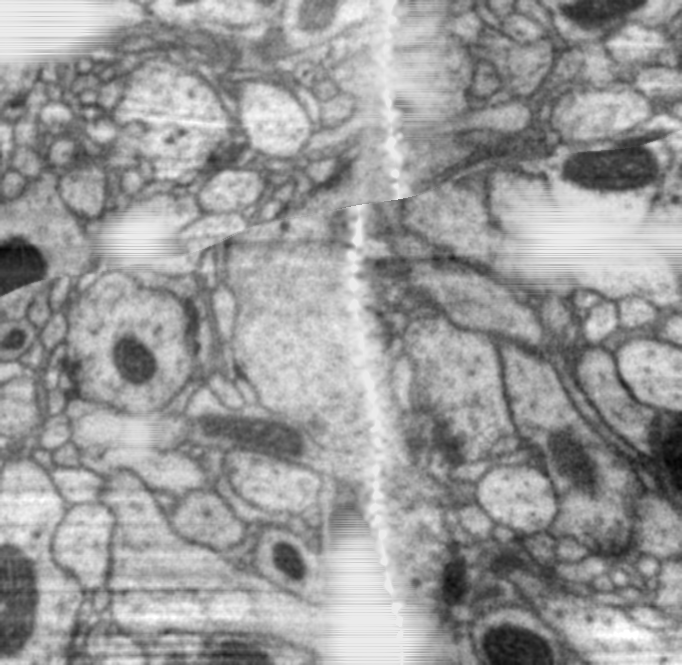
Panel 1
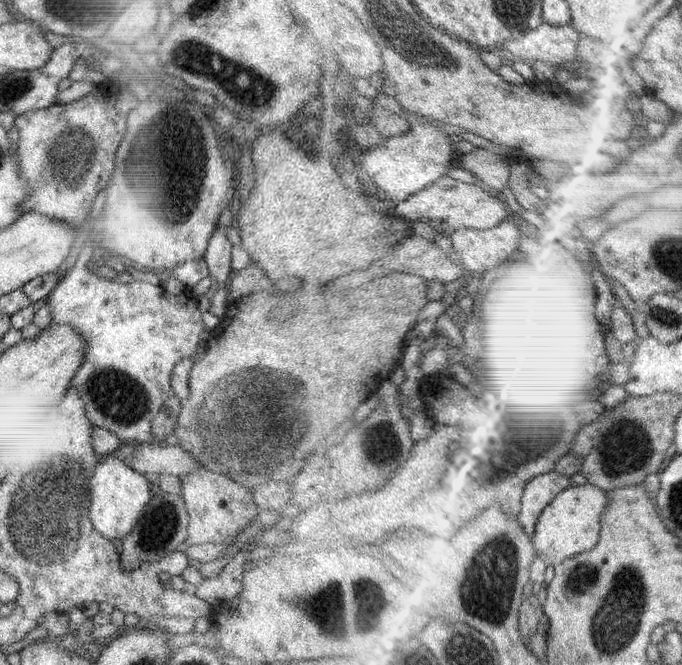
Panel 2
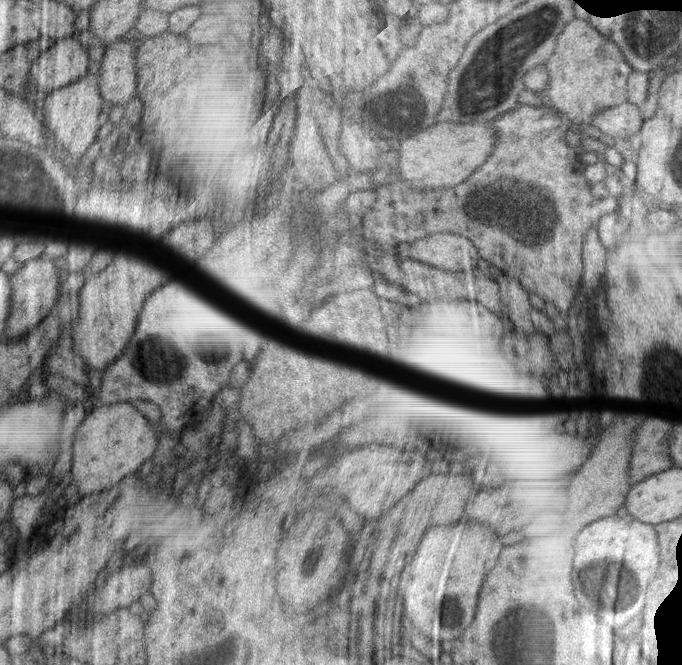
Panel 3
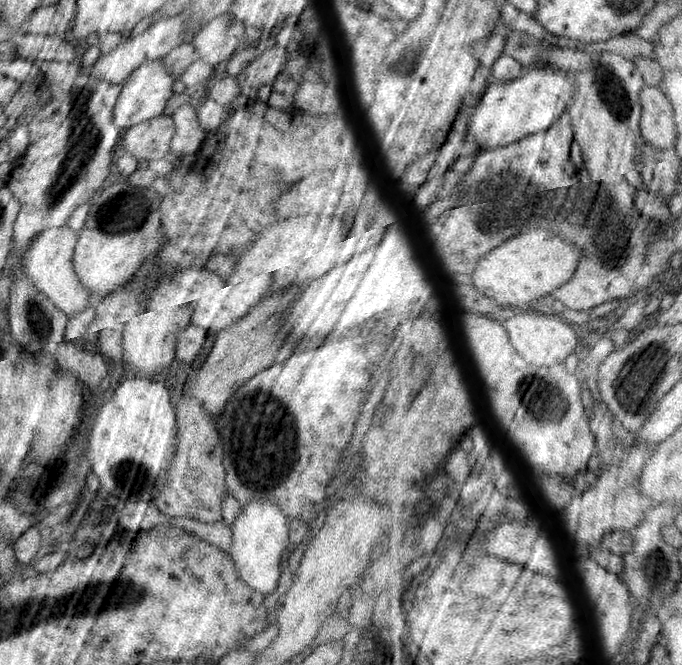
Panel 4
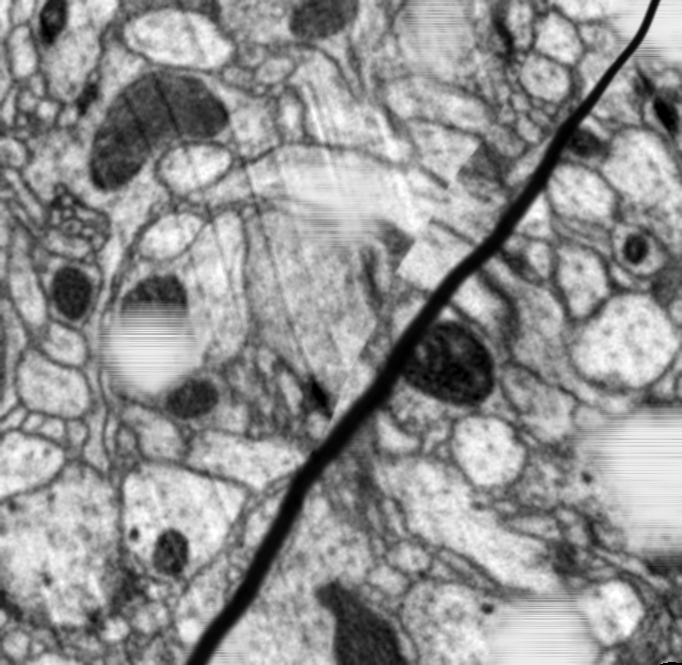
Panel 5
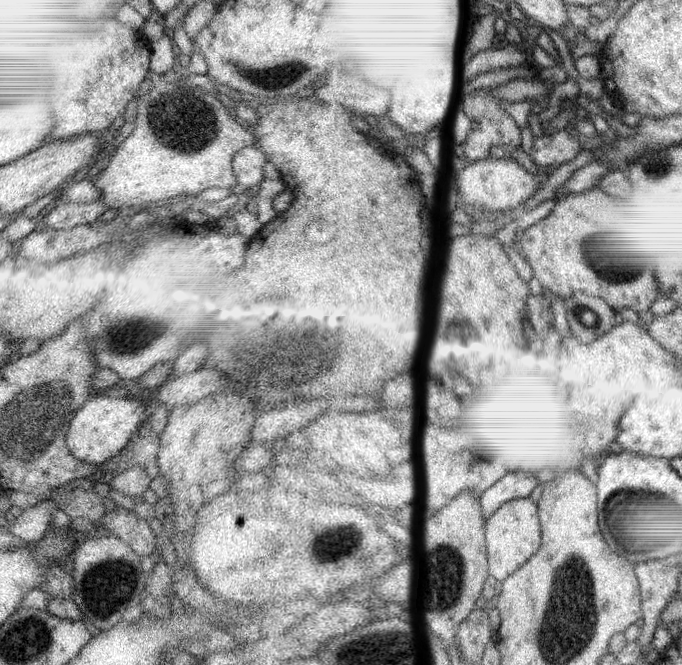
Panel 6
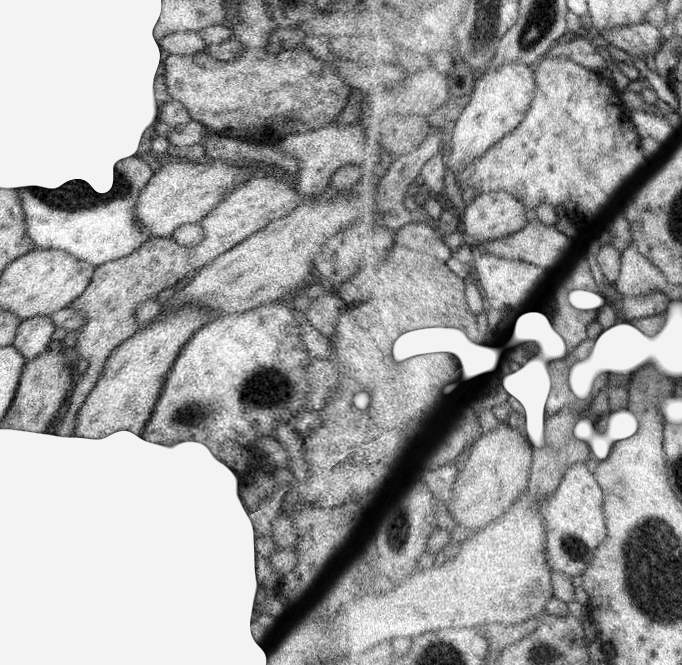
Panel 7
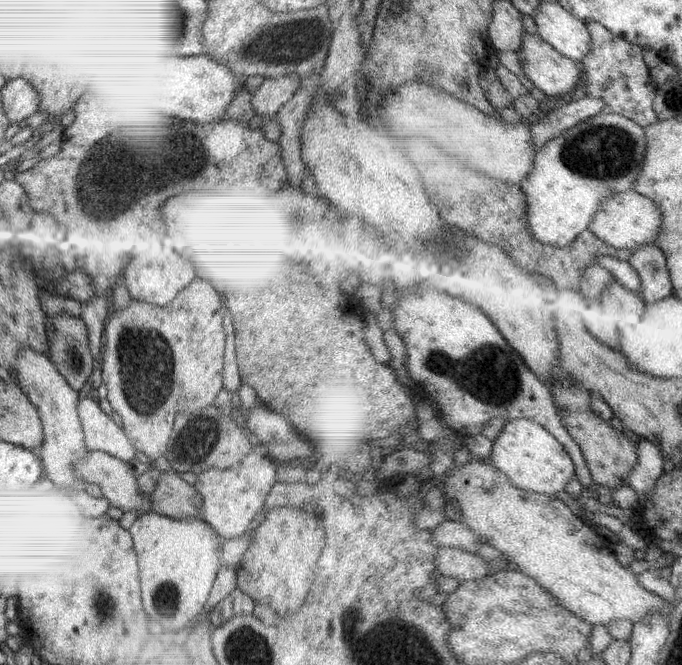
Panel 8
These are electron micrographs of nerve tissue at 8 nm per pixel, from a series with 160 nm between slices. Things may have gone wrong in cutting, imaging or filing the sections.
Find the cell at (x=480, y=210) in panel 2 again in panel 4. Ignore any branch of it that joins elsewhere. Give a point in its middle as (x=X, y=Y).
(x=533, y=267)

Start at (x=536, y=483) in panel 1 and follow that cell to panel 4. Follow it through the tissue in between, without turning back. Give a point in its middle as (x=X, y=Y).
(x=259, y=545)

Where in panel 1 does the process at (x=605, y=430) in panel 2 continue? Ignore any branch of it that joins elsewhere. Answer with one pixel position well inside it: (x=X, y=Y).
(x=10, y=411)

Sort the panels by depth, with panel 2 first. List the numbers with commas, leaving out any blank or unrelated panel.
2, 6, 1, 7, 3, 8, 5, 4

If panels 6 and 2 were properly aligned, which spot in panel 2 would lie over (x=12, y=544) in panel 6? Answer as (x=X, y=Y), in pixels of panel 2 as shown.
(x=56, y=645)

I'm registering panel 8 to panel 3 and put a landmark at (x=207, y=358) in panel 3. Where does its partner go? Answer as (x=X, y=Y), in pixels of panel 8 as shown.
(x=448, y=368)

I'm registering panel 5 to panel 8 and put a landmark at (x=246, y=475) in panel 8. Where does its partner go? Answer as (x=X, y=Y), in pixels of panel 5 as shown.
(x=276, y=449)

